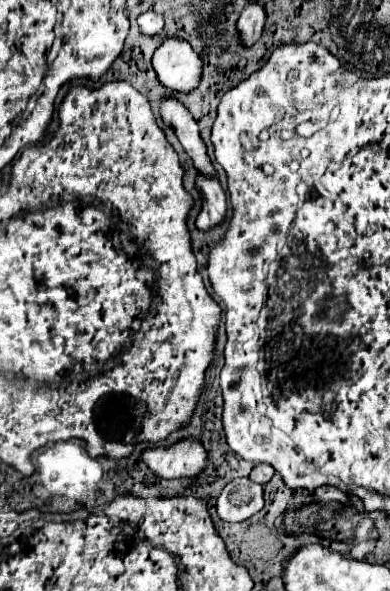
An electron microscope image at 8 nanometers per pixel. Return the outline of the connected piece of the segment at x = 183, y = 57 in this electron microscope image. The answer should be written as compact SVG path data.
M166 39L152 59L158 81L172 91L190 93L200 85L204 61L182 39Z

